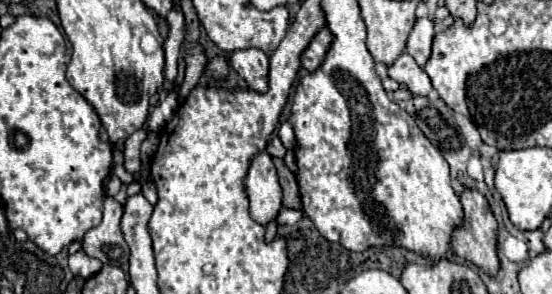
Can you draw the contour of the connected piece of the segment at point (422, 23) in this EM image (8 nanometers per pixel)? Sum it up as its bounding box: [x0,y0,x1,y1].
[406,18,434,66]

